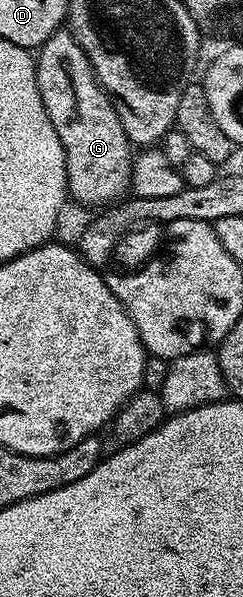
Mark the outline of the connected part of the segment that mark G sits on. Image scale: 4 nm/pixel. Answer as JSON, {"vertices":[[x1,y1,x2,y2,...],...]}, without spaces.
{"vertices":[[61,29,38,48,35,60,38,93,42,93,42,105,46,105,50,125,54,125,66,153,69,196,95,209,121,202,132,186,134,147,122,129,122,121,118,121,112,100,96,80,86,53,82,53,82,45,74,41,71,31]]}

